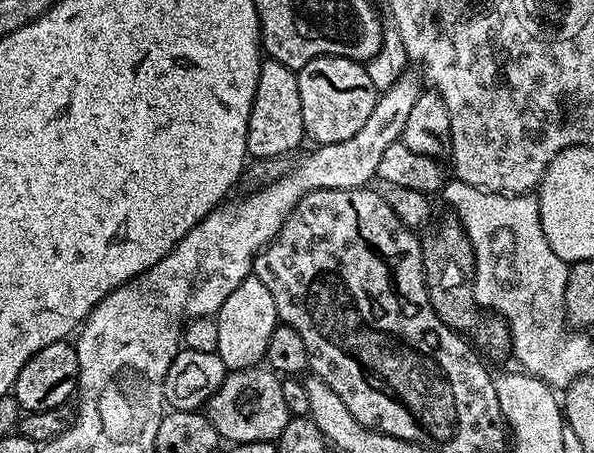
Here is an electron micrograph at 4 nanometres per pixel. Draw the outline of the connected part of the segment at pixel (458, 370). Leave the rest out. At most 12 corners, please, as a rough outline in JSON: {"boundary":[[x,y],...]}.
{"boundary":[[319,189],[252,261],[366,428],[505,422],[379,192]]}

